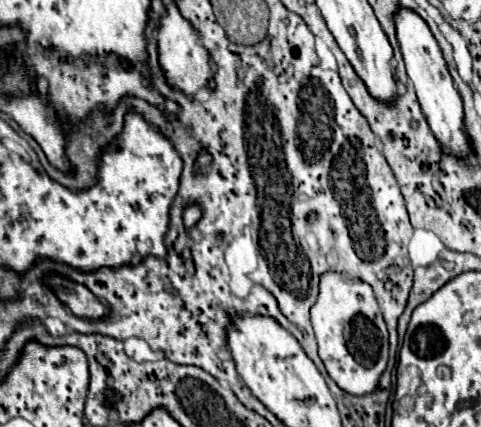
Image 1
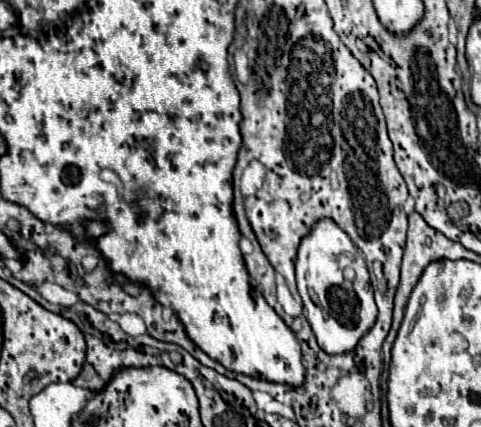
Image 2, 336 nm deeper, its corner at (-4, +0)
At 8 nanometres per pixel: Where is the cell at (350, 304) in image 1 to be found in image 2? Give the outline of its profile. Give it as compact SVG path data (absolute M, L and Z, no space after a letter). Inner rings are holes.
M322 219L314 225L310 235L302 239L296 259L296 281L304 301L304 315L318 339L318 345L328 355L342 355L356 349L360 339L376 323L376 303L368 277L364 257L358 255L350 237L330 219ZM344 269L354 269L354 287L344 287Z

